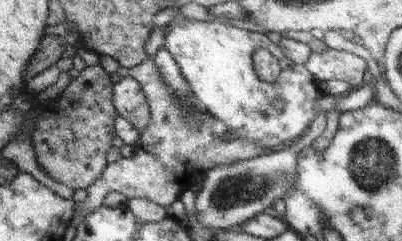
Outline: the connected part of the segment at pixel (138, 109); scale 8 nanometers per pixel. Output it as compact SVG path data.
M124 77L113 85L112 95L118 116L126 118L141 134L150 125L150 106L141 85L133 77Z

